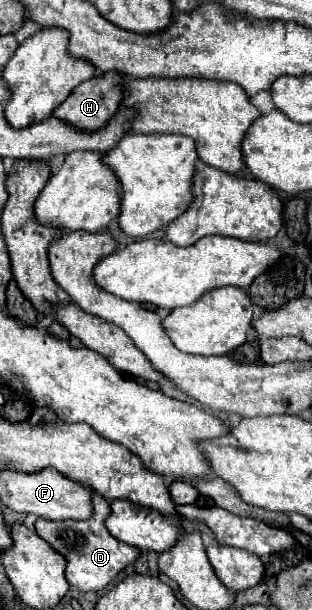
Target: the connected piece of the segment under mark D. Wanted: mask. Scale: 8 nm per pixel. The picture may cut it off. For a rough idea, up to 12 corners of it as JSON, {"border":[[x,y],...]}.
{"border":[[94,495],[86,521],[36,521],[36,533],[68,561],[80,591],[104,589],[140,555],[104,521]]}

